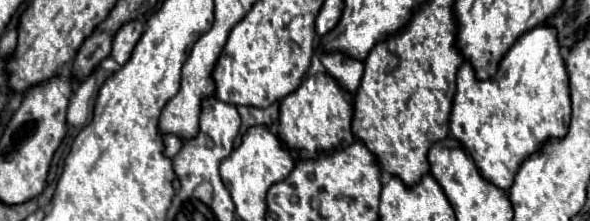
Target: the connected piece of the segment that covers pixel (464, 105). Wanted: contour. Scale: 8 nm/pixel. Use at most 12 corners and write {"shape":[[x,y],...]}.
{"shape":[[556,27],[516,39],[494,81],[458,69],[450,131],[508,191],[564,137]]}

